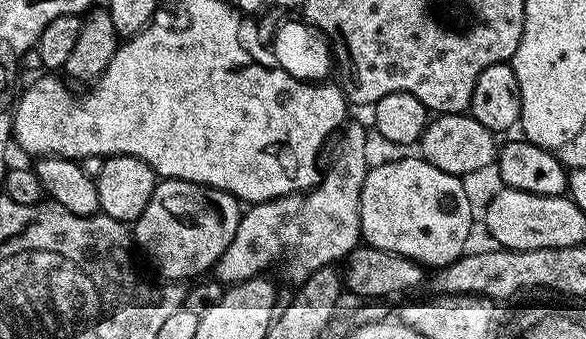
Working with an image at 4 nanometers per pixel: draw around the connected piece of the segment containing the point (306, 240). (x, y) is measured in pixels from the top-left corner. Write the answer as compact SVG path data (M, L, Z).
M351 121L343 126L339 134L340 146L314 188L275 197L273 201L258 201L249 204L241 212L238 231L234 231L230 247L226 247L224 254L215 263L215 280L231 287L240 281L267 274L267 269L275 261L280 261L281 271L293 283L299 283L314 275L314 271L324 265L343 262L357 249L362 241L362 183L366 183L370 166L365 154L368 129Z

